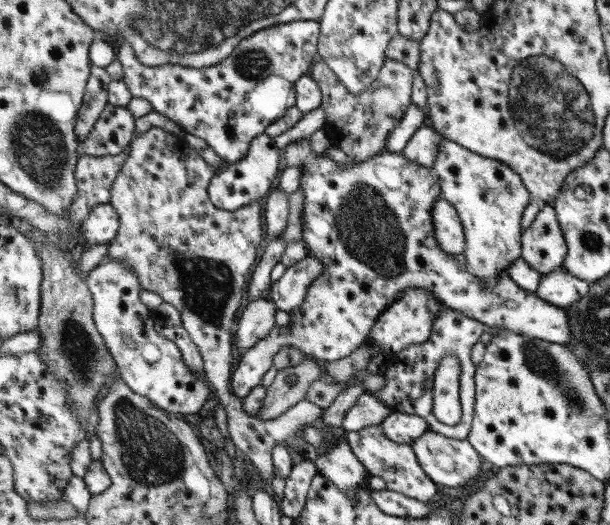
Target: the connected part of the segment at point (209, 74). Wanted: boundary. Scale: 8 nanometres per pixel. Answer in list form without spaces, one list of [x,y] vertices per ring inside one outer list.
[[[317,20],[278,24],[242,40],[227,60],[203,70],[181,64],[141,64],[126,38],[116,57],[122,62],[124,81],[133,96],[145,98],[153,110],[178,122],[187,133],[206,140],[225,162],[235,164],[245,158],[259,135],[296,106],[294,83],[310,74],[319,59],[321,35],[322,24]]]

